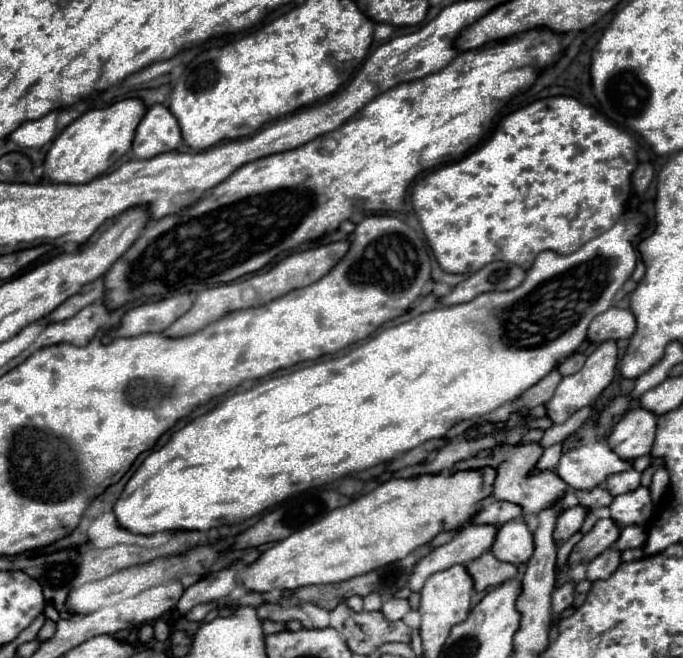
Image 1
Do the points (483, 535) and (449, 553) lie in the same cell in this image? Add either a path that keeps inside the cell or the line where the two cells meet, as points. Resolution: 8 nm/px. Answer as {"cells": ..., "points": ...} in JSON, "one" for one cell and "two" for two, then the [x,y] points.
{"cells":"one","points":[[456,544],[451,556]]}

